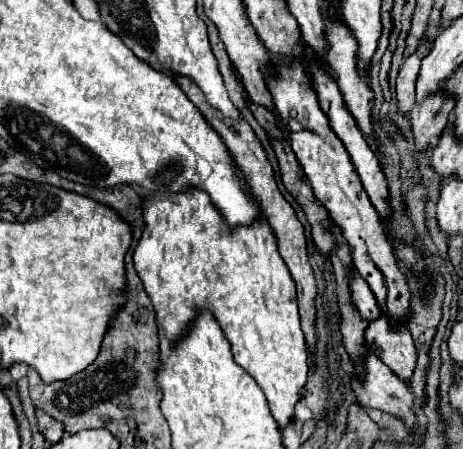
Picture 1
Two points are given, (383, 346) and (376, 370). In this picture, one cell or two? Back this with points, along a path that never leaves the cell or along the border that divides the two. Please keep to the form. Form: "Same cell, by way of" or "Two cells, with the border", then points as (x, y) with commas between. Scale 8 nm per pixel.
Two cells, with the border (368, 349), (371, 349), (375, 356), (380, 358), (393, 371), (395, 376), (399, 377), (401, 382), (408, 385)

